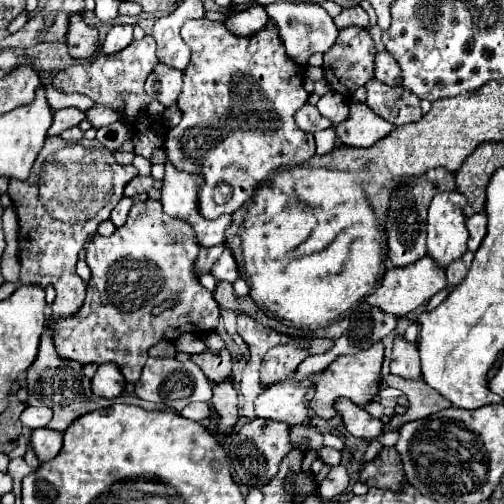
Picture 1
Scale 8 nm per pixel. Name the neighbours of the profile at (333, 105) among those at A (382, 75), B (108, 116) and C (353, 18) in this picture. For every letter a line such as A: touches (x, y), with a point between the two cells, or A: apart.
A: apart
B: apart
C: apart

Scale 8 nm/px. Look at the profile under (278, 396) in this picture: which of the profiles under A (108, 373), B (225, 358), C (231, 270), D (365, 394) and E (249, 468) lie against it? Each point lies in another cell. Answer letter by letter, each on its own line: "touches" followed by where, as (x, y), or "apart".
A: apart
B: apart
C: apart
D: touches (309, 407)
E: touches (275, 420)

